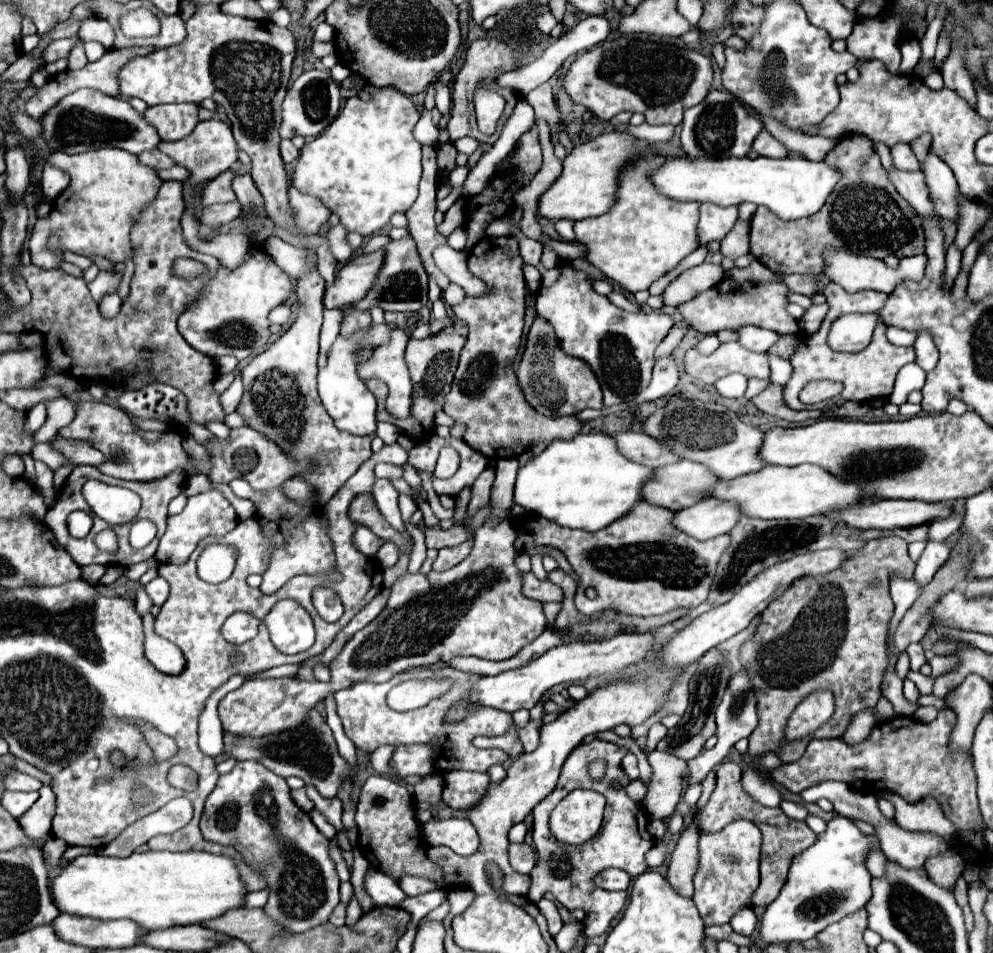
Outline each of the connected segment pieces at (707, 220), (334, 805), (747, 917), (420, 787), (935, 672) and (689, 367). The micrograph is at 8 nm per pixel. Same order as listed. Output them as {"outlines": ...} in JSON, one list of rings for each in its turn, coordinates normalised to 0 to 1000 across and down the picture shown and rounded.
{"outlines":[[[[707,214],[705,216],[705,233],[703,233],[705,256],[713,256],[717,252],[725,254],[739,237],[739,227],[743,227],[741,216],[727,218],[721,214]]],[[[308,825],[308,831],[310,831],[310,837],[316,842],[318,850],[320,850],[322,854],[326,854],[328,860],[330,860],[338,871],[344,871],[344,869],[346,869],[346,867],[344,867],[344,860],[342,860],[342,856],[344,856],[344,842],[342,842],[340,837],[324,837],[314,825]]],[[[749,953],[745,955],[737,965],[735,972],[739,974],[739,978],[747,980],[747,982],[757,982],[757,978],[761,976],[761,959],[757,957],[757,953]]],[[[431,812],[417,825],[419,839],[429,839],[433,844],[439,844],[443,839],[443,833],[445,833],[445,816],[441,812]]],[[[957,687],[942,688],[937,693],[936,697],[939,701],[939,708],[944,710],[957,705],[957,703],[961,703],[965,699],[965,690]]],[[[731,359],[725,361],[723,367],[709,374],[701,365],[695,365],[689,376],[689,388],[709,399],[711,403],[719,403],[723,397],[733,395],[737,390],[745,390],[751,397],[773,397],[773,374],[771,371],[755,371],[747,361],[743,359]]]]}

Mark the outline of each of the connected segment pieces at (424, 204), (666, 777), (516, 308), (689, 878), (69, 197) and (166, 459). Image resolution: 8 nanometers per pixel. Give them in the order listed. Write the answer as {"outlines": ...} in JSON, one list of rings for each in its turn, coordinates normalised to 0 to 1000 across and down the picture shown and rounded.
{"outlines":[[[[425,153],[425,176],[427,176],[427,178],[425,178],[427,185],[423,187],[423,195],[421,195],[421,197],[423,197],[423,204],[421,204],[419,212],[415,214],[415,218],[409,222],[411,241],[413,241],[413,248],[419,252],[423,271],[427,273],[427,281],[429,281],[433,288],[437,288],[441,300],[447,304],[447,302],[453,298],[453,294],[451,294],[451,290],[437,277],[437,271],[435,271],[437,260],[451,254],[449,248],[443,248],[443,243],[441,243],[441,239],[439,239],[439,235],[437,235],[437,231],[435,231],[435,227],[437,227],[437,222],[439,222],[439,201],[441,201],[441,195],[445,193],[445,189],[443,189],[443,185],[441,185],[443,176],[441,176],[441,170],[439,170],[439,155],[437,155],[437,153]]],[[[663,787],[655,789],[653,800],[657,804],[657,818],[647,846],[655,858],[673,858],[687,835],[687,810],[691,808],[691,800]]],[[[485,250],[471,267],[471,281],[477,290],[491,296],[495,300],[495,306],[485,313],[469,313],[465,319],[457,321],[457,332],[467,336],[471,340],[471,357],[463,371],[463,382],[457,392],[455,409],[451,411],[447,420],[447,432],[457,441],[457,445],[467,445],[467,458],[465,462],[477,470],[479,474],[487,476],[489,481],[522,481],[526,474],[530,474],[536,464],[548,462],[554,466],[560,460],[576,460],[584,453],[584,443],[578,437],[568,439],[550,439],[544,437],[526,416],[526,407],[520,399],[520,390],[516,386],[518,374],[524,365],[526,355],[526,342],[528,342],[528,325],[530,325],[530,298],[526,288],[526,271],[522,267],[522,254],[518,250]]],[[[695,863],[677,894],[673,907],[673,925],[690,941],[697,942],[699,938],[698,920],[703,907],[703,865]]],[[[101,155],[97,159],[83,159],[83,162],[64,162],[64,159],[54,159],[48,166],[54,174],[66,178],[70,183],[70,195],[54,210],[54,218],[48,229],[38,229],[34,243],[30,248],[28,260],[32,267],[32,277],[38,281],[58,281],[58,267],[46,262],[46,252],[50,246],[56,246],[60,250],[62,260],[83,267],[83,269],[105,269],[109,273],[125,275],[133,264],[131,264],[131,239],[137,233],[141,220],[153,210],[153,206],[159,204],[159,197],[163,189],[157,185],[157,178],[143,174],[135,162],[119,157],[119,155]]],[[[77,422],[75,441],[68,447],[60,449],[58,455],[75,462],[93,462],[93,468],[107,478],[107,483],[97,489],[107,499],[123,504],[157,504],[171,497],[175,491],[183,491],[187,497],[191,491],[189,476],[181,466],[181,455],[169,451],[157,464],[149,464],[135,453],[129,434],[123,428],[111,426],[107,422]]]]}

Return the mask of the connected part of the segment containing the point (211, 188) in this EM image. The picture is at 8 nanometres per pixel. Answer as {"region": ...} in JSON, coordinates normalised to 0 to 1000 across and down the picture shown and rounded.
{"region":[[[228,178],[222,185],[218,185],[216,189],[211,189],[203,197],[203,216],[238,210],[238,206],[234,201],[234,195],[232,195],[234,193],[234,185],[238,185],[238,178]]]}

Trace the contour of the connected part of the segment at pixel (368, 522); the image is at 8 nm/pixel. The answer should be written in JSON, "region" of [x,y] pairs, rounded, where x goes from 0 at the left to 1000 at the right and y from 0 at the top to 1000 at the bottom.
{"region":[[[363,518],[363,520],[359,520],[359,525],[354,525],[354,529],[352,529],[350,539],[352,539],[352,546],[356,546],[356,548],[361,548],[361,550],[367,550],[369,554],[373,554],[373,556],[375,556],[379,562],[383,562],[385,567],[397,569],[397,571],[401,573],[401,577],[403,577],[401,592],[405,592],[405,596],[409,596],[407,592],[411,592],[411,588],[413,588],[413,583],[409,581],[409,575],[411,575],[411,571],[413,571],[415,565],[413,565],[411,556],[403,558],[403,556],[395,554],[395,552],[389,548],[389,544],[387,544],[385,537],[381,535],[381,531],[379,531],[379,527],[377,527],[377,523],[375,523],[373,518]]]}

